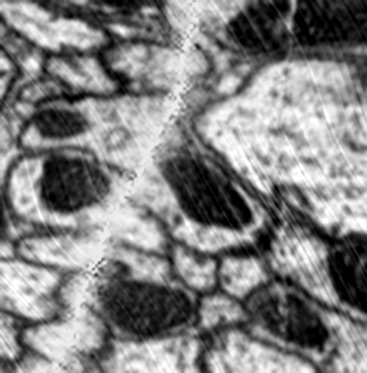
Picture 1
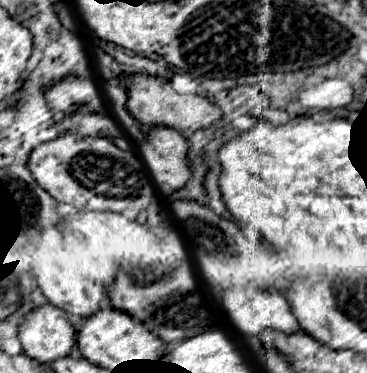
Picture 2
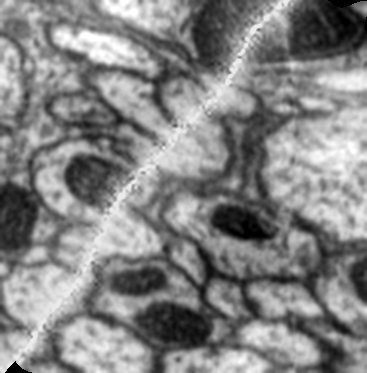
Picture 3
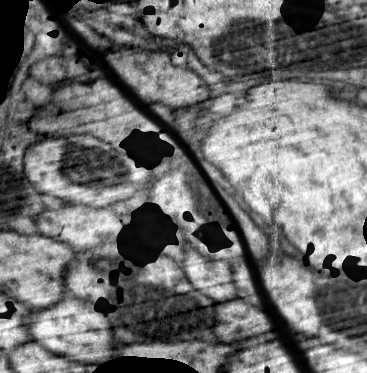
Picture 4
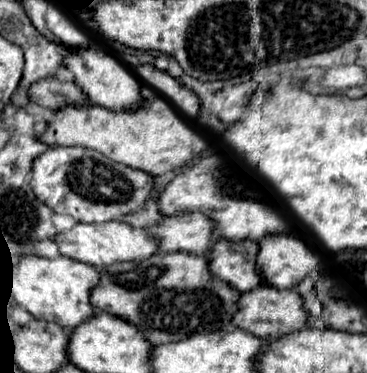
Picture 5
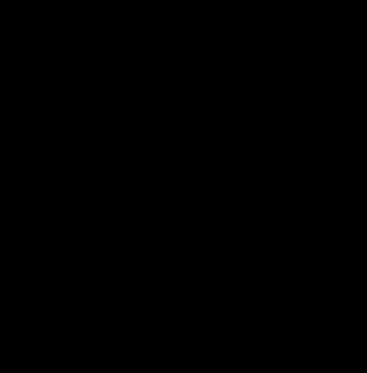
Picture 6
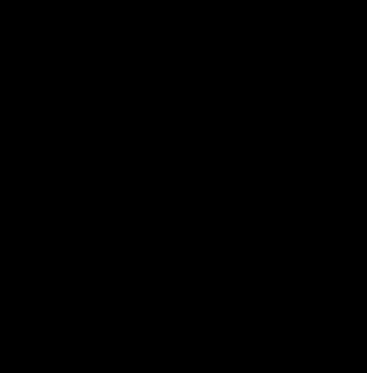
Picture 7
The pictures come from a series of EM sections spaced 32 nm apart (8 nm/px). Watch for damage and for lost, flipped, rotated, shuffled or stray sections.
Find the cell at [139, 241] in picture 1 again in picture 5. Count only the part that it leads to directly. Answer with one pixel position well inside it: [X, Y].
[188, 232]

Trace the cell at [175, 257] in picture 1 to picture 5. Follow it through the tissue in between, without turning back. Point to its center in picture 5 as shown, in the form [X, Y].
[238, 263]

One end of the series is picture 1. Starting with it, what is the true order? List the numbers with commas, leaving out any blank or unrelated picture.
1, 4, 5, 2, 3

